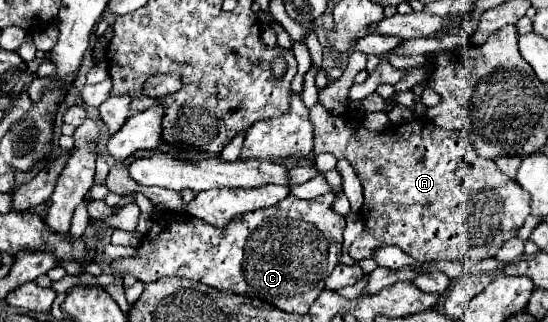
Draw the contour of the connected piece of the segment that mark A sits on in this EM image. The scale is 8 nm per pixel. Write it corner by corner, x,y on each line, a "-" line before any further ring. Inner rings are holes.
317,102
309,110
311,124
315,128
315,150
313,158
299,158
289,160
281,158
281,164
291,168
299,166
313,166
315,158
323,152
331,152
335,158
345,158
355,168
363,184
365,204
361,208
361,218
365,228
371,234
361,234
349,248
349,254
355,260
371,258
373,250
385,244
399,246
405,254
415,258
417,262
439,262
439,260
457,260
457,258
471,258
473,262
485,260
495,254
501,244
517,234
523,226
525,218
529,216
529,194
507,174
503,174
493,160
481,158
475,154
471,140
463,132
449,132
443,130
431,120
415,118
411,122
387,128
383,132
373,132
365,128
363,120
343,112
335,114
329,112
321,102

